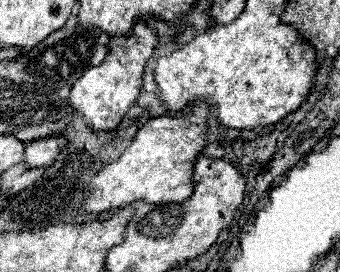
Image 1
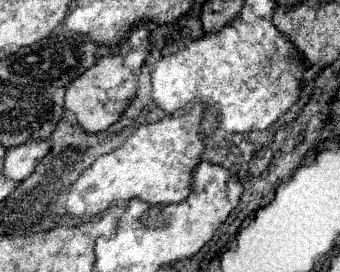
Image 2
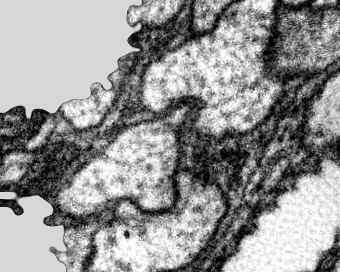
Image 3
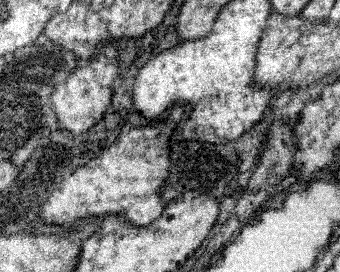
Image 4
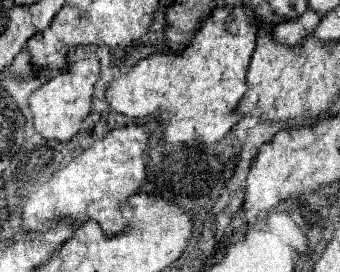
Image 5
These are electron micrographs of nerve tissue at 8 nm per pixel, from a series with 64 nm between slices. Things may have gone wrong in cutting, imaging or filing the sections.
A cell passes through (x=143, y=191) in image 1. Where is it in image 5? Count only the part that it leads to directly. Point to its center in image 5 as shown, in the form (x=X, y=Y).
(x=93, y=186)

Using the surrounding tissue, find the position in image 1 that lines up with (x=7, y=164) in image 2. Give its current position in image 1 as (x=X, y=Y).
(x=16, y=158)

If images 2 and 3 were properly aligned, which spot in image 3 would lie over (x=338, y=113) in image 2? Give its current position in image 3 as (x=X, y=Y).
(x=332, y=112)

